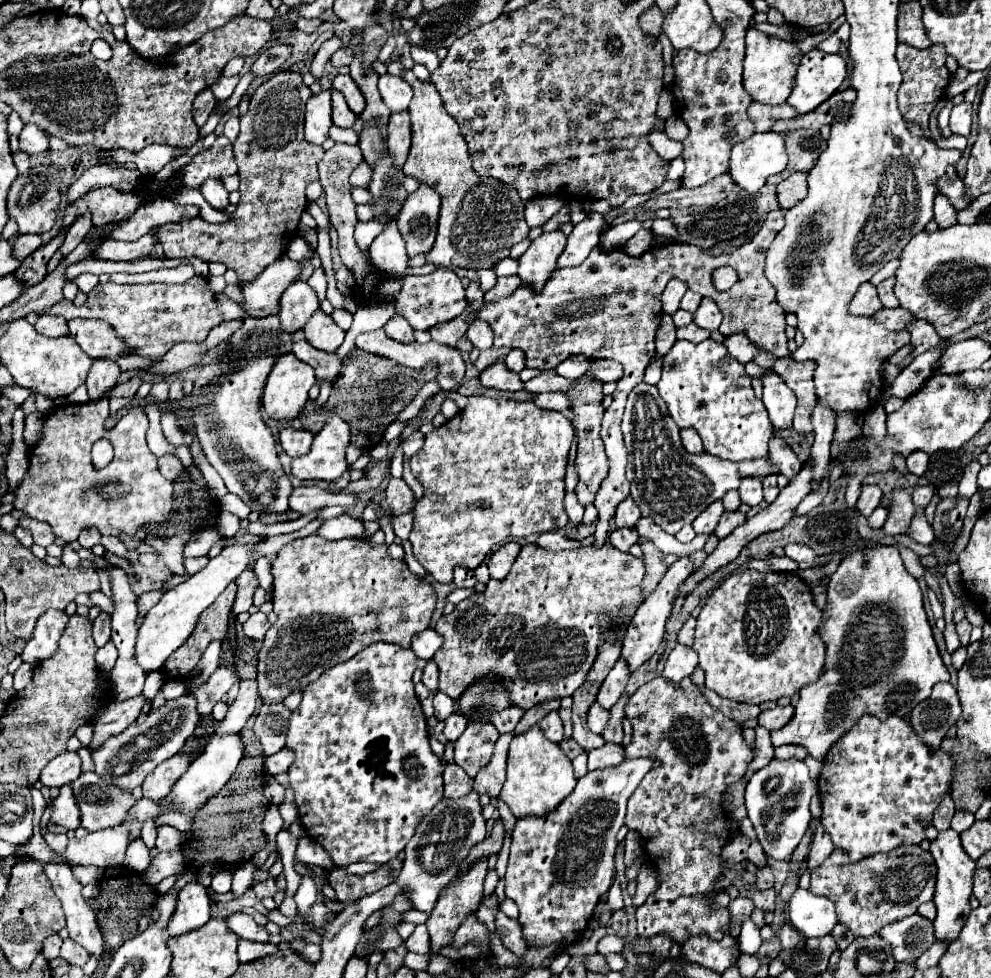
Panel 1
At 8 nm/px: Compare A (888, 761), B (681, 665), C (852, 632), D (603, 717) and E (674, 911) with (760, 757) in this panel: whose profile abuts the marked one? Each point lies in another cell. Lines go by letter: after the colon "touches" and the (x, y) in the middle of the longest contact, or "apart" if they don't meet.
A: apart
B: apart
C: touches (771, 741)
D: apart
E: touches (748, 764)

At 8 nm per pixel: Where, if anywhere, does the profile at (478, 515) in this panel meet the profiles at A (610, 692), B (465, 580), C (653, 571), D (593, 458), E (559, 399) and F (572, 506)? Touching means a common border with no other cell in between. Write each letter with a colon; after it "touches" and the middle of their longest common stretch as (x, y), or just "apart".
A: apart
B: touches (461, 567)
C: apart
D: touches (572, 426)
E: touches (551, 409)
F: touches (565, 511)

